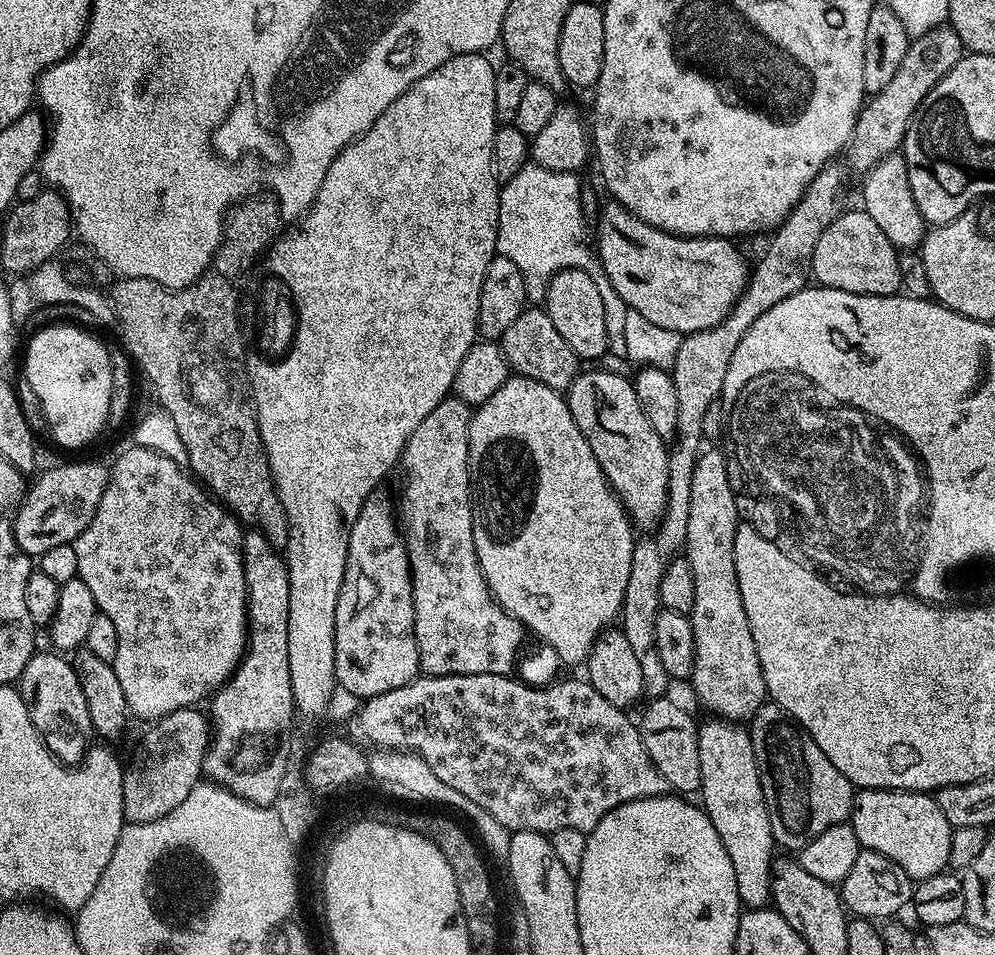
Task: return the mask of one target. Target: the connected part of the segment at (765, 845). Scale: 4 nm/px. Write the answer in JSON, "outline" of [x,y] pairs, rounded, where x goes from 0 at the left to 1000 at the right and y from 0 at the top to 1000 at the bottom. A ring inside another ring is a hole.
{"outline":[[[712,752],[709,758],[703,759],[702,765],[702,790],[706,798],[702,834],[708,837],[707,848],[718,869],[722,869],[730,894],[734,894],[745,948],[752,953],[769,950],[776,928],[776,888],[781,883],[774,869],[774,852],[766,831],[755,765],[743,757],[723,752]]]}

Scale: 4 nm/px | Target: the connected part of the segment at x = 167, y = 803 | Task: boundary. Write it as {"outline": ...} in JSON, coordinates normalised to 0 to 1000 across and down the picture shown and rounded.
{"outline":[[[196,740],[181,741],[156,755],[138,781],[130,800],[128,797],[124,813],[124,852],[129,863],[150,863],[162,859],[176,844],[181,844],[191,827],[201,819],[205,796],[211,785],[211,756],[209,758],[201,743]]]}

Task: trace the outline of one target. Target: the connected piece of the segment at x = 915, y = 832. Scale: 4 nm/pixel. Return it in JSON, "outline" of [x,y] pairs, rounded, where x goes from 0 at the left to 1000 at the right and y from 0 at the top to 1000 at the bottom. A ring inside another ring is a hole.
{"outline":[[[868,827],[859,835],[854,855],[858,873],[864,879],[865,889],[884,892],[893,903],[907,910],[918,923],[924,924],[941,917],[954,908],[957,869],[951,861],[951,852],[943,848],[940,837],[928,829],[910,829],[908,827]]]}

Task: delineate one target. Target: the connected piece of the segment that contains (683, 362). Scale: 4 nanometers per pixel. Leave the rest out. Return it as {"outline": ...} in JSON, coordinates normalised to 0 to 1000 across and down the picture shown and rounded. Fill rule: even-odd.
{"outline":[[[837,170],[831,172],[826,177],[818,186],[818,191],[808,201],[808,206],[800,213],[798,220],[786,231],[783,239],[779,240],[777,247],[780,248],[773,253],[772,261],[768,264],[768,269],[761,276],[758,276],[758,280],[755,282],[752,301],[748,303],[744,314],[736,323],[736,328],[722,341],[686,353],[683,365],[680,369],[679,378],[676,379],[673,386],[677,408],[681,413],[681,446],[679,447],[681,460],[678,462],[678,464],[680,463],[679,470],[676,468],[671,474],[671,525],[667,531],[667,540],[657,554],[663,563],[685,563],[686,565],[689,563],[689,547],[693,542],[693,509],[697,501],[699,479],[705,472],[706,458],[708,455],[706,438],[710,436],[710,429],[714,429],[714,425],[721,422],[724,418],[726,399],[730,396],[730,383],[734,383],[734,371],[738,371],[742,358],[746,358],[746,350],[750,350],[752,342],[768,329],[770,325],[774,325],[774,320],[786,316],[786,312],[790,312],[794,308],[805,306],[813,296],[818,258],[822,258],[822,249],[826,249],[826,245],[832,240],[834,235],[839,232],[840,227],[846,221],[844,208],[848,205],[849,177],[847,175],[844,177],[842,173],[843,171]]]}

